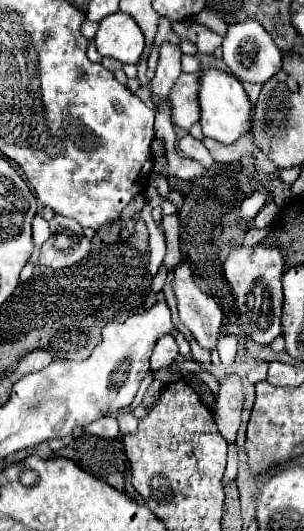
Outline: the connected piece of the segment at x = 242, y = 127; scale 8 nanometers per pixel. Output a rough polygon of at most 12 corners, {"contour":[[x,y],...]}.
{"contour":[[202,70],[204,136],[232,144],[250,132],[254,104],[236,76]]}

